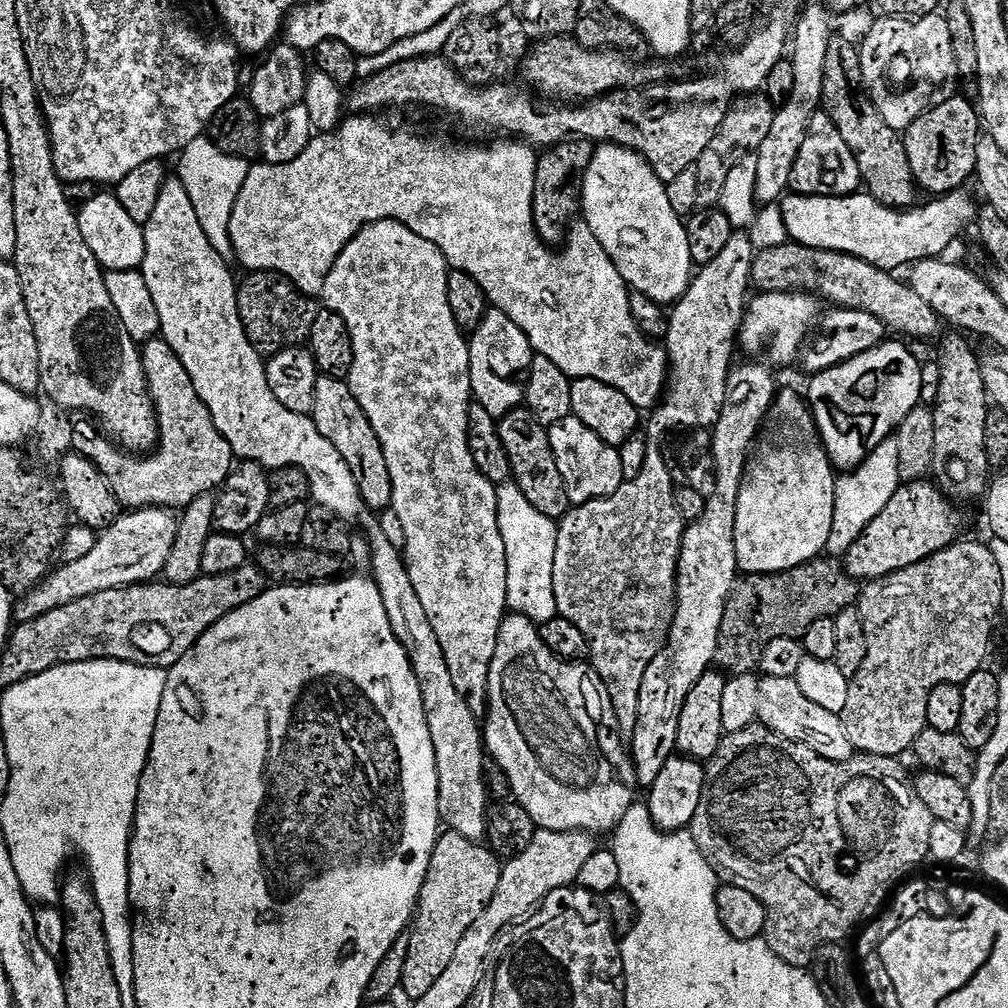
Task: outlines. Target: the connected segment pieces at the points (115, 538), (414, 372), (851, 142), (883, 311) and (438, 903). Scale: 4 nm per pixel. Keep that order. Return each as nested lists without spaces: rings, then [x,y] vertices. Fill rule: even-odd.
[[[166,508],[125,511],[114,526],[97,535],[94,550],[90,550],[86,558],[63,563],[62,568],[57,567],[48,573],[47,580],[34,585],[15,601],[15,623],[34,622],[34,618],[42,618],[42,614],[50,614],[50,610],[58,610],[58,606],[70,606],[70,602],[78,602],[78,598],[86,598],[90,594],[102,594],[102,590],[130,588],[134,584],[155,581],[164,571],[166,558],[170,558],[170,550],[176,541],[177,523],[177,513]]]
[[[383,220],[368,224],[342,250],[342,254],[334,262],[330,274],[324,279],[322,304],[327,311],[338,314],[342,322],[350,330],[350,338],[354,346],[354,366],[350,370],[347,382],[354,398],[358,398],[358,406],[370,418],[370,426],[374,426],[374,434],[378,434],[378,442],[382,442],[382,450],[386,454],[386,466],[390,466],[390,482],[392,483],[392,507],[402,522],[406,533],[406,546],[402,555],[408,566],[410,582],[418,599],[426,609],[426,618],[430,618],[430,626],[434,626],[434,634],[438,634],[438,646],[442,646],[442,654],[446,654],[446,666],[450,666],[450,679],[453,680],[458,694],[466,702],[473,715],[477,718],[485,715],[488,707],[488,679],[490,666],[494,658],[494,650],[498,646],[500,624],[509,611],[508,591],[506,590],[506,542],[502,542],[502,530],[498,530],[498,498],[497,485],[491,484],[474,466],[474,458],[468,445],[468,407],[474,402],[472,383],[470,382],[470,350],[465,333],[454,322],[454,310],[450,310],[448,297],[448,259],[434,246],[434,242],[426,242],[426,238],[418,238],[414,230],[402,226],[396,220]]]
[[[833,38],[826,50],[826,74],[824,75],[823,111],[838,126],[842,142],[850,146],[854,162],[860,167],[860,178],[866,192],[886,207],[899,210],[911,209],[917,203],[916,179],[906,158],[906,146],[901,133],[890,130],[882,116],[863,91],[860,53],[855,43]]]
[[[789,242],[776,246],[773,249],[762,249],[757,251],[756,261],[752,264],[752,279],[757,293],[766,292],[807,292],[815,294],[821,301],[835,306],[837,309],[853,308],[866,314],[874,314],[878,322],[884,324],[885,329],[892,328],[901,337],[913,336],[916,340],[928,340],[931,336],[939,337],[941,335],[942,321],[940,315],[928,305],[920,295],[914,294],[911,283],[895,280],[896,276],[891,271],[884,271],[878,266],[871,265],[870,262],[863,261],[862,258],[850,256],[846,253],[831,252],[830,250],[811,249],[810,246],[804,246]]]
[[[451,830],[436,837],[420,902],[407,933],[410,951],[406,954],[400,986],[409,1001],[415,1002],[422,994],[427,994],[446,971],[446,966],[450,966],[458,942],[462,942],[466,930],[482,918],[482,910],[490,906],[490,898],[494,898],[494,890],[498,890],[501,867],[501,857],[483,843],[462,838],[462,834]]]

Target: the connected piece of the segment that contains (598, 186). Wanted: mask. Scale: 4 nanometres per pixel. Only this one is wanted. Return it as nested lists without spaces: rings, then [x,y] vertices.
[[[601,144],[584,175],[584,198],[582,218],[594,230],[594,238],[602,242],[602,250],[610,254],[618,274],[632,292],[640,292],[661,306],[675,305],[686,294],[692,283],[694,265],[690,254],[690,238],[685,221],[670,206],[668,186],[654,174],[644,157],[631,148],[617,144]]]

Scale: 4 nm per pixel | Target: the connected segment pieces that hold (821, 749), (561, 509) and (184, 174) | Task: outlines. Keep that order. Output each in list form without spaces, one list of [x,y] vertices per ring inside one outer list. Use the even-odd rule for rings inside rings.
[[[765,676],[760,680],[758,720],[763,727],[770,729],[771,732],[776,732],[787,740],[793,740],[799,744],[810,746],[810,750],[822,754],[822,758],[826,758],[827,760],[846,762],[852,759],[854,755],[854,749],[850,742],[850,738],[846,738],[846,726],[840,721],[839,715],[830,710],[822,710],[822,706],[810,702],[810,698],[806,698],[806,694],[802,694],[802,690],[798,686],[798,682],[795,678],[774,678]]]
[[[527,407],[515,408],[498,421],[502,446],[506,446],[506,454],[510,458],[512,480],[526,494],[530,506],[534,510],[546,514],[546,518],[557,522],[563,520],[570,507],[566,486],[562,482],[562,474],[558,474],[558,462],[554,462],[554,450],[550,450],[548,429],[539,424],[534,414]]]
[[[207,135],[190,142],[190,146],[179,153],[179,160],[178,178],[186,186],[186,194],[190,194],[190,202],[198,213],[198,222],[202,222],[206,238],[210,238],[210,246],[218,250],[223,260],[231,261],[234,253],[230,242],[230,214],[234,214],[234,202],[238,202],[238,194],[248,177],[249,161],[218,150]]]

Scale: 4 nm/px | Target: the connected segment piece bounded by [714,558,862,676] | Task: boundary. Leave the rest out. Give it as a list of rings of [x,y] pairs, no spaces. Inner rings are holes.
[[[817,558],[785,572],[739,577],[733,586],[722,630],[718,630],[715,667],[732,676],[747,676],[760,667],[763,651],[778,638],[800,640],[822,618],[834,618],[842,610],[853,607],[862,591],[858,581],[849,576],[836,558]]]

